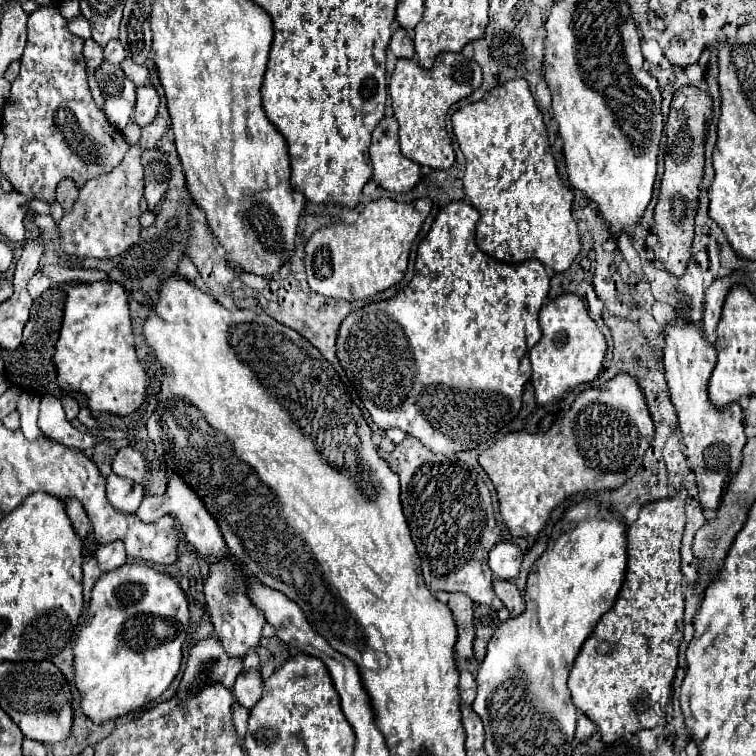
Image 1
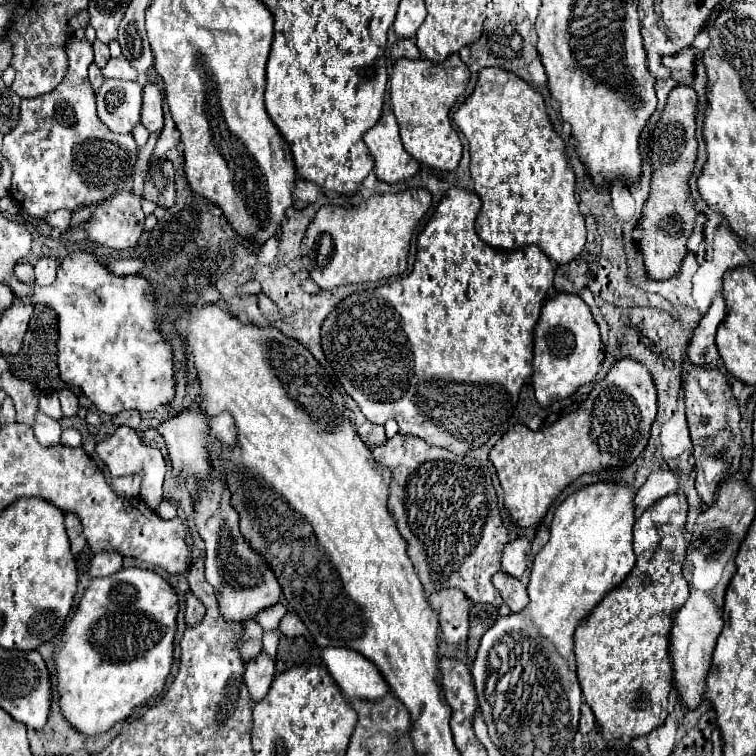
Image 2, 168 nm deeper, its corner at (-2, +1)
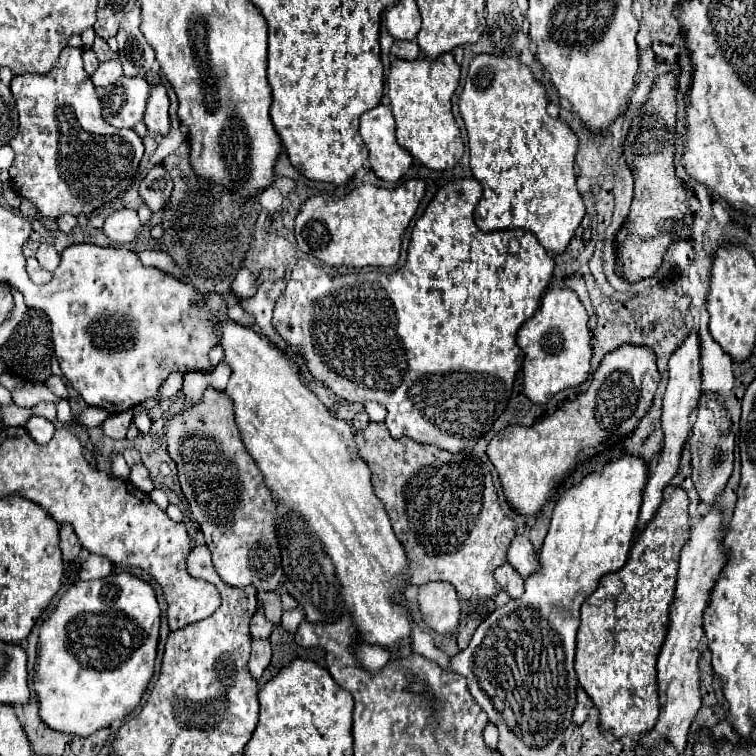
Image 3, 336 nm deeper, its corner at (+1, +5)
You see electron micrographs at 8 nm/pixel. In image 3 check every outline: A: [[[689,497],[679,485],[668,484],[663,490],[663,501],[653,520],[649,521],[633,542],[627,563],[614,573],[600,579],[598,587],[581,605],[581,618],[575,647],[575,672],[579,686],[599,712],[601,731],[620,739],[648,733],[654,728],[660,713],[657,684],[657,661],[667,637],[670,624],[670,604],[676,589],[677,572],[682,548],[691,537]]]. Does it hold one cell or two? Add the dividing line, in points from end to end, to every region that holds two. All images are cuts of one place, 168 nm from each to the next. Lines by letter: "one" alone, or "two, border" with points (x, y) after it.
A: one

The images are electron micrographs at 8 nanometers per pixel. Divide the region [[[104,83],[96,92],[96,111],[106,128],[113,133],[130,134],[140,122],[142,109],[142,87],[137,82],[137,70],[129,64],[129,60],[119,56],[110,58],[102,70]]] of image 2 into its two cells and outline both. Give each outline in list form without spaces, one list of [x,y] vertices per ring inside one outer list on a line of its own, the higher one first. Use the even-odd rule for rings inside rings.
[[[119,56],[115,59],[110,58],[105,68],[102,70],[103,78],[121,79],[137,81],[137,70],[129,64],[129,60]]]
[[[104,78],[104,83],[96,92],[96,111],[106,128],[113,133],[130,134],[140,122],[142,109],[142,87],[137,81]]]

